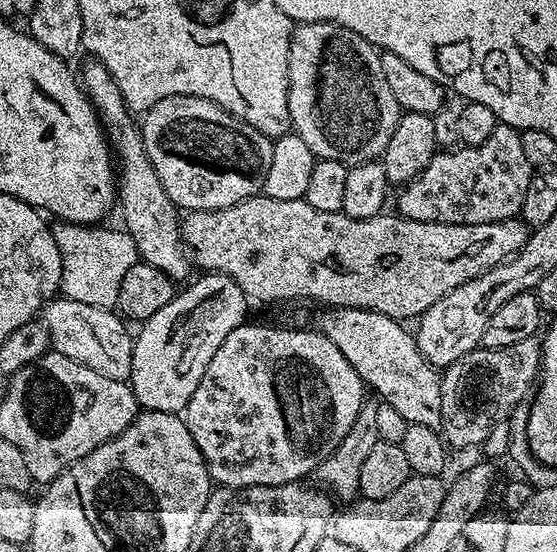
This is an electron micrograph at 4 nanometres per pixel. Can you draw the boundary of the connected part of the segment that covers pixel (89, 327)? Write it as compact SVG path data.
M58 296L46 303L40 320L48 328L51 347L57 353L68 356L68 360L76 360L76 364L84 364L112 380L124 382L129 379L132 368L134 338L131 331L126 331L127 323L113 309L106 309L105 305L80 304L80 300Z

